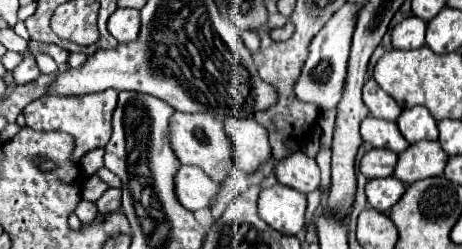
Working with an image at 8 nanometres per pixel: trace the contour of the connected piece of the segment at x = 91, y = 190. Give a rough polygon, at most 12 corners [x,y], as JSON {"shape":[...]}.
{"shape":[[90,176],[82,184],[82,198],[96,202],[108,184],[98,176]]}

